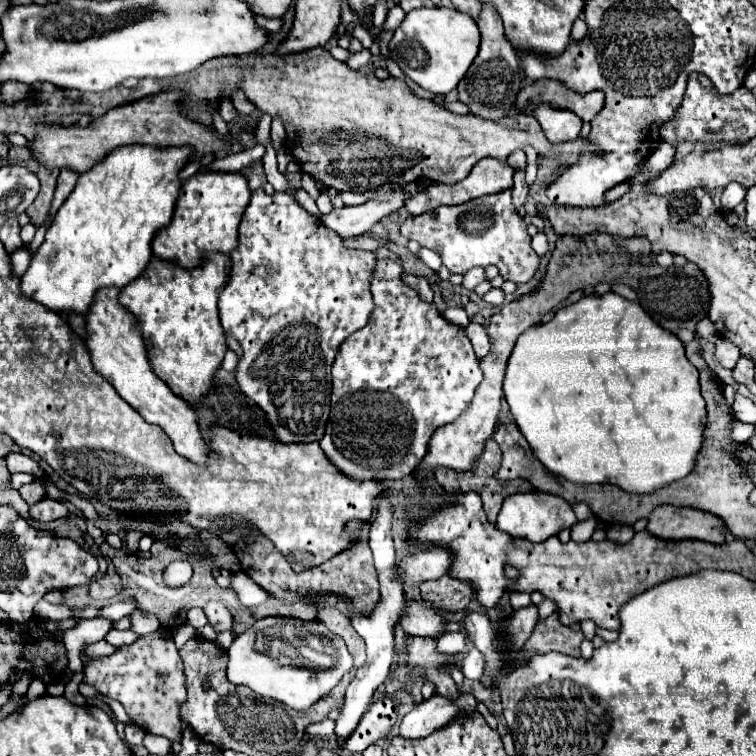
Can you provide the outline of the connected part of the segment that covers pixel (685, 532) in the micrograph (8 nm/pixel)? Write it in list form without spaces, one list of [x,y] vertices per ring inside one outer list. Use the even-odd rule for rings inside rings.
[[[659,506],[651,512],[647,532],[661,540],[703,540],[711,544],[725,542],[725,524],[709,512]]]

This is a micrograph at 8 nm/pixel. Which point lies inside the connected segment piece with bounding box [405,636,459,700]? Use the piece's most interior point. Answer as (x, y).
(422, 652)

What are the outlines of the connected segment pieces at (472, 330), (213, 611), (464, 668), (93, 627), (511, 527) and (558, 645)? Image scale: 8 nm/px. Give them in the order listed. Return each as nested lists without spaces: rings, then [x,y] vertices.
[[[469,322],[465,332],[467,332],[467,336],[469,336],[469,340],[471,340],[473,348],[475,348],[475,354],[479,358],[483,358],[489,352],[489,336],[487,336],[485,328],[481,324],[477,324],[477,322]]]
[[[209,602],[203,610],[205,610],[207,618],[209,618],[209,624],[213,624],[219,632],[233,628],[233,616],[231,616],[231,612],[223,604]]]
[[[469,650],[461,660],[461,672],[465,676],[473,676],[475,680],[481,680],[483,672],[485,672],[485,656],[479,650]]]
[[[93,618],[93,620],[81,620],[81,622],[77,622],[77,626],[59,632],[59,640],[67,650],[67,660],[69,660],[71,672],[79,672],[83,668],[83,662],[81,662],[83,650],[89,644],[103,640],[105,634],[109,632],[109,628],[111,628],[109,620]]]
[[[529,492],[529,494],[515,494],[509,496],[501,512],[497,516],[497,528],[511,534],[516,539],[531,540],[531,542],[543,542],[549,538],[549,534],[557,534],[563,528],[569,528],[575,524],[577,518],[573,514],[573,506],[563,500],[561,496],[547,494],[547,492]]]
[[[553,612],[551,616],[543,618],[531,638],[523,646],[523,660],[531,656],[531,652],[561,652],[567,656],[579,656],[579,646],[583,642],[583,632],[579,624],[565,626],[559,620],[559,614]]]

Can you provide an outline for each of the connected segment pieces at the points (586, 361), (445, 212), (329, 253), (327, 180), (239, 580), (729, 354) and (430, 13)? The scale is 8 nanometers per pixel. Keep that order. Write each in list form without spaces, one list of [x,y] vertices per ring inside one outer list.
[[[607,292],[601,296],[597,296],[597,294],[583,296],[579,302],[557,310],[557,314],[549,322],[527,328],[519,336],[519,340],[513,348],[513,354],[507,362],[503,390],[505,390],[505,400],[511,408],[511,414],[517,422],[521,434],[527,438],[531,450],[539,458],[539,462],[549,472],[563,476],[569,482],[615,484],[627,492],[643,492],[645,494],[645,492],[655,492],[655,490],[687,476],[695,468],[695,462],[697,462],[697,456],[699,456],[699,450],[703,444],[703,428],[705,428],[705,420],[707,420],[705,400],[699,390],[699,372],[685,358],[683,342],[675,334],[659,328],[659,324],[655,324],[655,320],[637,302],[629,302],[615,292]]]
[[[511,190],[479,196],[459,206],[439,206],[421,216],[409,216],[401,226],[401,234],[407,240],[417,240],[423,248],[437,252],[453,274],[467,272],[473,266],[495,264],[503,278],[513,278],[517,284],[523,284],[535,276],[541,262],[531,248],[525,220],[511,204]]]
[[[263,188],[253,190],[239,226],[239,246],[229,256],[231,272],[219,296],[219,314],[227,344],[239,356],[235,378],[241,390],[267,412],[281,442],[321,440],[329,418],[331,364],[345,338],[361,330],[373,312],[369,288],[377,258],[373,252],[345,248],[343,240],[327,232],[321,218],[303,210],[291,194],[267,196]]]
[[[323,46],[311,48],[303,54],[247,54],[247,56],[225,56],[213,58],[203,66],[195,68],[195,72],[173,78],[173,88],[185,90],[185,112],[193,120],[199,120],[207,126],[213,124],[211,110],[217,106],[219,96],[231,92],[235,88],[243,88],[245,96],[261,110],[271,116],[281,116],[287,130],[285,146],[291,150],[293,158],[301,164],[301,170],[311,174],[315,180],[321,180],[325,186],[347,192],[375,192],[389,190],[401,192],[399,188],[415,182],[421,176],[433,178],[437,182],[455,184],[463,180],[475,162],[481,158],[499,158],[507,160],[511,150],[527,146],[527,134],[535,134],[541,130],[539,122],[529,114],[507,116],[499,122],[483,120],[479,116],[459,116],[449,112],[447,108],[435,104],[433,100],[419,98],[405,84],[405,80],[389,76],[387,80],[375,78],[375,74],[367,74],[361,70],[349,68],[345,62],[335,60]]]
[[[245,572],[231,574],[231,588],[237,592],[241,604],[247,606],[247,608],[259,606],[269,598],[265,588],[259,588],[259,584],[255,584]]]
[[[717,338],[717,342],[715,342],[715,358],[719,360],[719,364],[723,366],[723,368],[729,368],[729,370],[733,370],[733,366],[737,364],[737,360],[739,360],[739,348],[731,342],[731,340],[725,340],[725,338]]]
[[[417,8],[405,16],[401,26],[393,32],[393,38],[389,42],[389,58],[399,64],[399,68],[409,76],[415,84],[419,84],[423,90],[431,94],[445,96],[451,92],[459,80],[465,76],[467,68],[471,66],[473,58],[479,50],[479,28],[477,24],[463,12],[457,12],[455,8]]]

